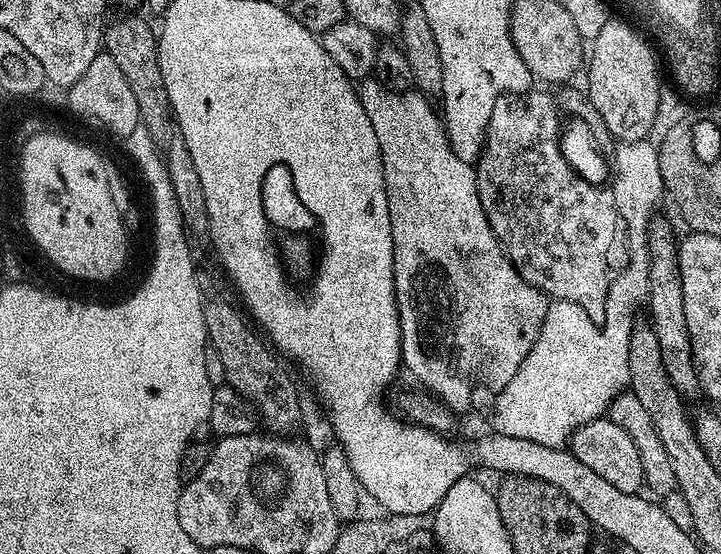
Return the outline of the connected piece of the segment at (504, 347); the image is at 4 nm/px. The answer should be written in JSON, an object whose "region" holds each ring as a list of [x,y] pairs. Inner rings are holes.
{"region":[[[375,78],[359,81],[358,91],[362,106],[366,110],[366,118],[370,118],[370,126],[374,130],[374,138],[378,138],[378,150],[382,158],[386,198],[388,199],[388,209],[390,210],[390,234],[394,242],[394,274],[396,275],[394,290],[396,291],[396,305],[400,315],[400,333],[402,334],[400,358],[403,367],[405,369],[409,368],[412,371],[413,378],[421,380],[425,384],[421,385],[431,395],[443,400],[445,406],[452,409],[453,413],[468,412],[471,409],[471,391],[477,386],[499,390],[508,385],[510,378],[514,378],[514,374],[518,374],[522,362],[526,362],[526,356],[530,354],[530,350],[538,342],[538,336],[546,318],[546,310],[550,303],[549,297],[545,296],[543,292],[540,292],[534,286],[530,286],[530,282],[526,282],[519,276],[516,273],[516,267],[508,261],[504,247],[498,242],[494,230],[490,230],[490,222],[482,210],[482,202],[478,198],[478,186],[476,185],[476,169],[469,161],[458,158],[458,154],[454,154],[454,150],[448,141],[448,135],[444,132],[444,121],[441,113],[437,109],[436,112],[432,109],[433,101],[415,90],[395,92]],[[462,270],[482,270],[482,272],[488,272],[488,276],[486,276],[488,282],[482,282],[484,276],[470,280],[470,276],[462,274]],[[482,284],[488,284],[488,294],[484,292],[484,302],[480,300],[480,302],[476,302],[476,306],[470,306],[472,298],[478,298],[476,292],[484,288]],[[500,298],[506,300],[506,328],[502,326],[502,322],[494,322],[494,320],[500,320],[498,316],[494,316],[494,314],[500,312]]]}

